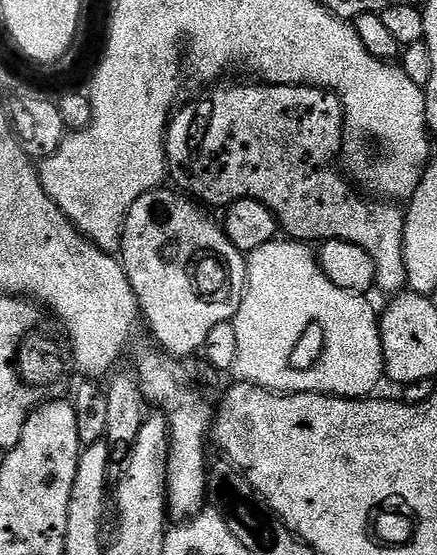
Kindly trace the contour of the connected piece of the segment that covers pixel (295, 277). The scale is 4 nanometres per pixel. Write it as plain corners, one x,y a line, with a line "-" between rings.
275,239
264,247
252,251
246,257
246,291
242,294
242,302
238,313
233,319
236,327
236,351
238,362
234,364
233,372
239,373
243,382
259,385
261,389
271,389
273,393
323,393
329,397
369,397
381,381
384,381
386,360
382,350
382,327
379,314
374,313
367,298
360,293
349,293
338,289
328,275
324,275
321,263
318,262
315,250
309,244
293,239

